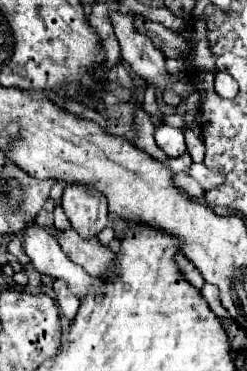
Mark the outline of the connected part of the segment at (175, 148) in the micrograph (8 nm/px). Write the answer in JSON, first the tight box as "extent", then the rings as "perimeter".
{"extent":[154,125,186,157],"perimeter":[[[160,125],[154,133],[158,147],[168,155],[168,157],[180,157],[186,151],[184,135],[180,129],[170,127],[170,125]]]}

